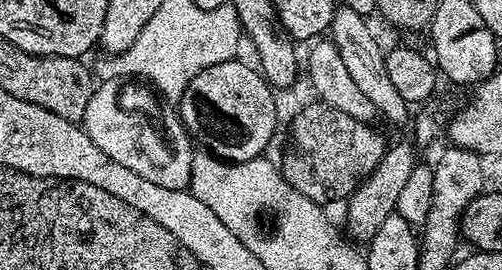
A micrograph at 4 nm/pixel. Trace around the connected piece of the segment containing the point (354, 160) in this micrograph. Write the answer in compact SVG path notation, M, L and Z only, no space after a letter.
M311 103L301 110L301 120L292 124L292 149L284 156L282 171L298 194L306 194L315 204L329 206L347 201L360 181L382 162L386 143L372 124L350 118L350 114L342 114L329 104Z

